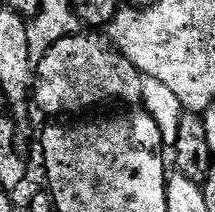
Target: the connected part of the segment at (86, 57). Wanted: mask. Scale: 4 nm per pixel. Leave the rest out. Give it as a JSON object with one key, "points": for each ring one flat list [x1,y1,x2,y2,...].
{"points":[[83,34,67,35,44,55,38,56,33,71,33,103,35,99,36,105,47,115,59,115,62,111,87,111,94,103,103,103,106,99,135,103,143,95,144,76,127,56,116,51,102,34]]}

